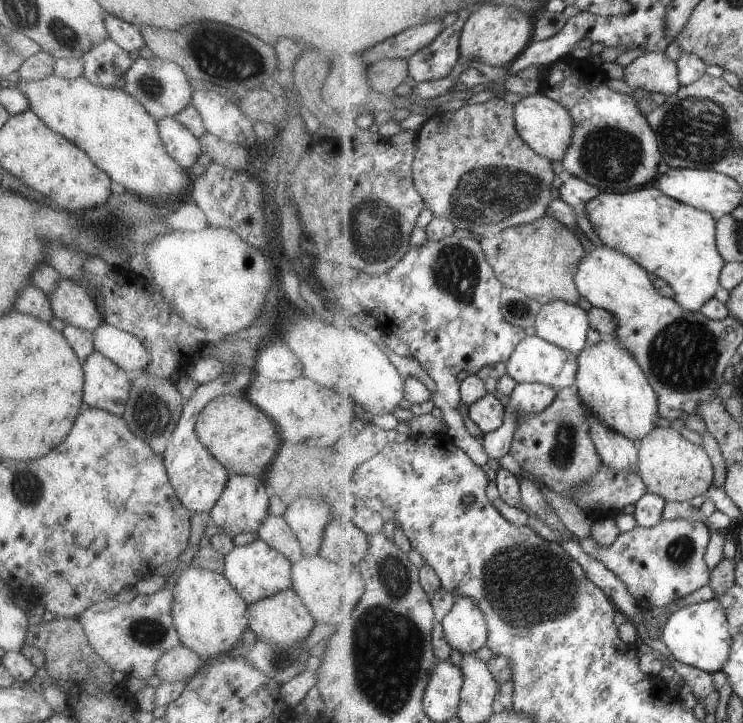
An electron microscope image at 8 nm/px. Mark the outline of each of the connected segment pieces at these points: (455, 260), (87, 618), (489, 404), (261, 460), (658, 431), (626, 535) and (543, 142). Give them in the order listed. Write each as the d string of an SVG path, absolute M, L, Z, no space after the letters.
M455 234L438 241L427 238L423 244L411 247L404 259L384 275L357 271L331 274L318 267L317 276L307 282L313 287L316 282L332 278L333 281L343 280L343 286L335 286L331 292L321 290L321 294L325 298L335 298L335 300L337 300L337 296L343 296L343 294L357 296L359 302L365 305L365 310L368 312L367 323L376 333L395 333L407 344L410 357L417 358L421 367L436 383L437 390L435 390L433 402L442 411L442 416L450 428L448 436L456 441L459 448L468 452L473 460L485 467L488 474L492 474L488 467L492 456L487 452L483 441L473 437L473 434L467 430L463 418L459 416L459 412L455 411L459 402L462 401L461 382L457 382L457 374L461 374L465 370L469 375L477 375L480 370L490 364L506 363L511 358L513 351L528 335L523 327L511 324L504 317L500 296L505 286L497 278L479 238L473 236L458 238Z
M162 587L150 595L137 593L133 600L118 603L114 598L88 606L77 616L86 639L96 655L112 670L121 671L125 676L136 679L147 679L154 674L154 664L169 649L180 644L177 631L172 623L170 608L173 602L173 587Z
M489 393L469 406L469 417L483 433L501 428L506 415L506 404L495 393Z
M233 394L212 398L197 415L194 431L211 456L233 475L263 478L281 443L273 421L245 396Z
M655 427L639 445L640 475L645 481L649 493L662 496L668 503L677 501L689 501L699 495L705 496L713 486L713 462L705 449L689 440L682 431L673 430L671 427Z
M673 519L663 520L650 529L637 524L630 531L621 533L608 547L602 547L592 536L584 538L580 543L588 555L606 564L623 582L626 582L639 606L649 611L652 606L657 608L657 606L669 605L703 586L709 586L712 570L709 570L705 562L705 550L709 546L709 540L711 540L711 529L705 523L698 523L691 519Z
M538 92L521 98L515 104L515 118L520 135L535 152L553 162L555 160L562 162L564 156L568 154L569 147L572 146L574 125L576 124L572 112L569 112L564 104L549 98L543 92Z

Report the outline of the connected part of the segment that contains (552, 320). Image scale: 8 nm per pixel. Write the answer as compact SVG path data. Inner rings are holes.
M557 299L541 306L534 328L542 339L578 354L587 344L590 314L580 304Z

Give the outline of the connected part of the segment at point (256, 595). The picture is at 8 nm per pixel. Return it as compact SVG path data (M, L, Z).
M257 538L249 544L233 547L224 556L224 571L222 574L225 575L237 594L248 604L291 589L291 565L292 563L288 558Z

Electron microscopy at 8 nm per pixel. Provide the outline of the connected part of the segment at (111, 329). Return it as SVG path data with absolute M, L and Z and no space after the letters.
M103 322L92 333L94 350L119 368L130 374L146 367L149 355L136 336Z

